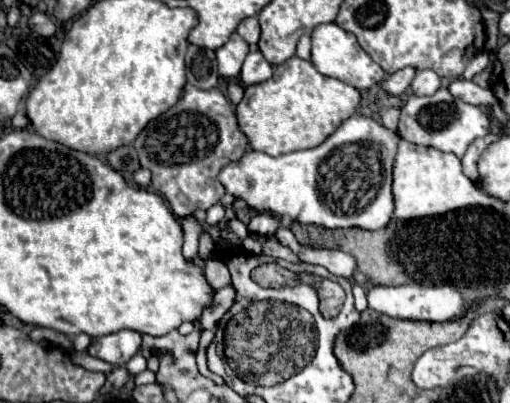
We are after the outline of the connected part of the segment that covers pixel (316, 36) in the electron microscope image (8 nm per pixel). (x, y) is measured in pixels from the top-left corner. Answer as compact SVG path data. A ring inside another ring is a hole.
M325 23L313 29L311 33L313 39L313 49L311 49L311 63L317 67L319 73L327 75L327 77L335 77L347 85L353 85L357 89L369 89L377 83L383 81L385 73L381 71L381 67L361 49L361 45L357 43L355 35L349 35L347 31L343 31L341 27L337 27L335 23Z

